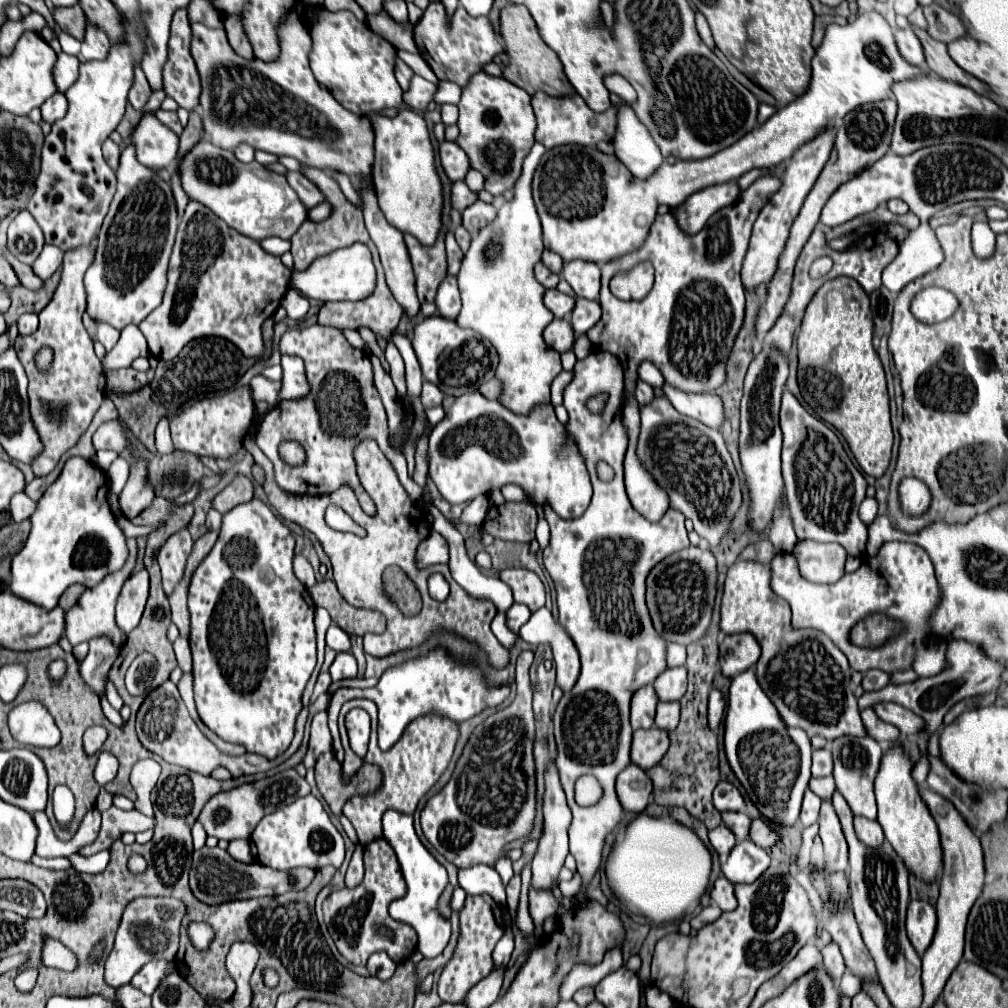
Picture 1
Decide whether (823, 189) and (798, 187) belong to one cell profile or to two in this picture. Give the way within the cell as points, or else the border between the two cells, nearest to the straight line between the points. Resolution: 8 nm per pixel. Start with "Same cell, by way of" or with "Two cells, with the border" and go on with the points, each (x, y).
Two cells, with the border (792, 226), (793, 221), (800, 213), (806, 196), (814, 187), (824, 166), (829, 162), (832, 151)

